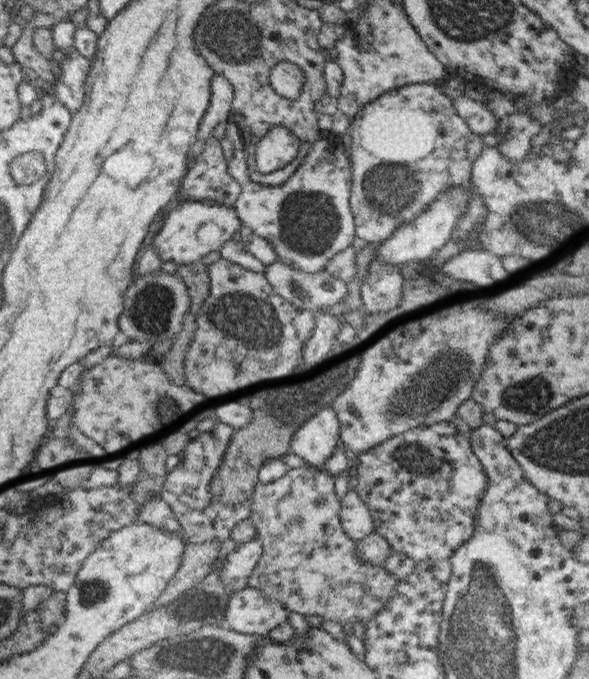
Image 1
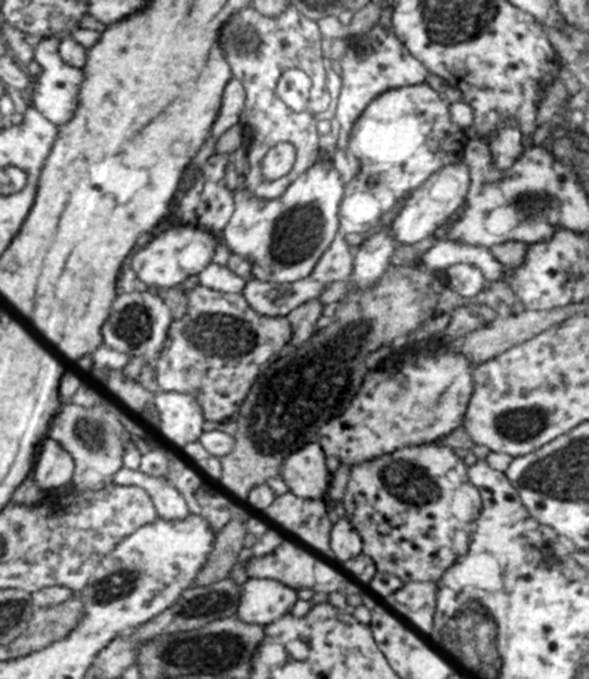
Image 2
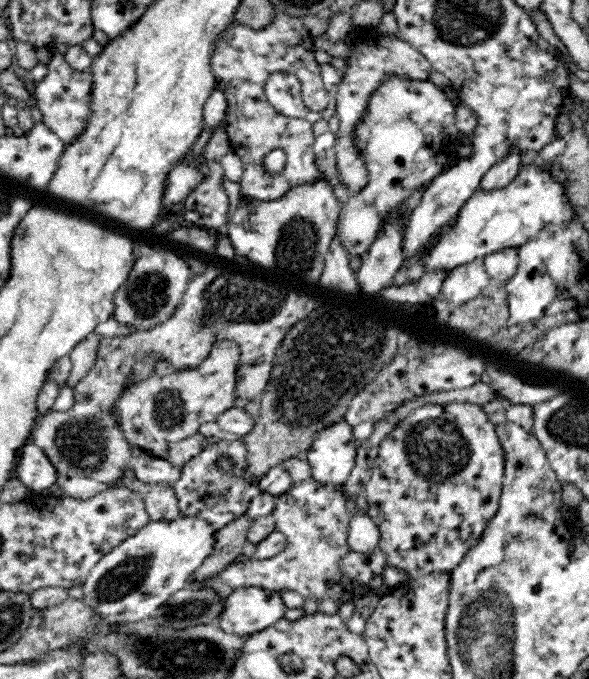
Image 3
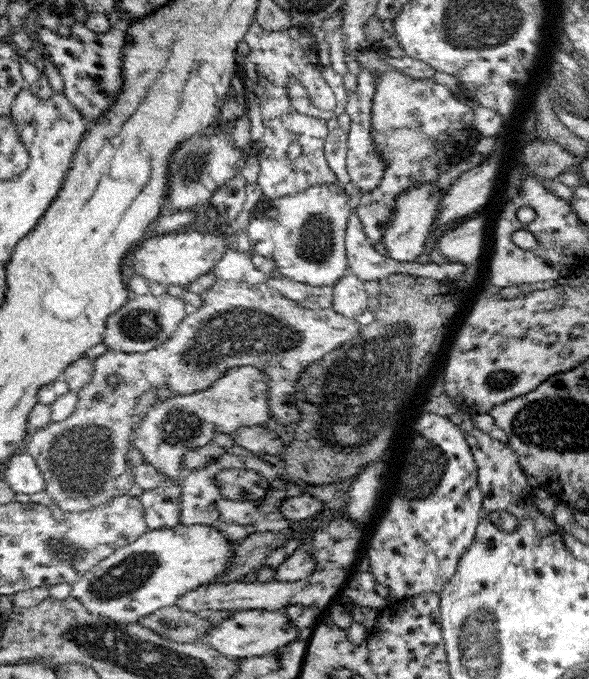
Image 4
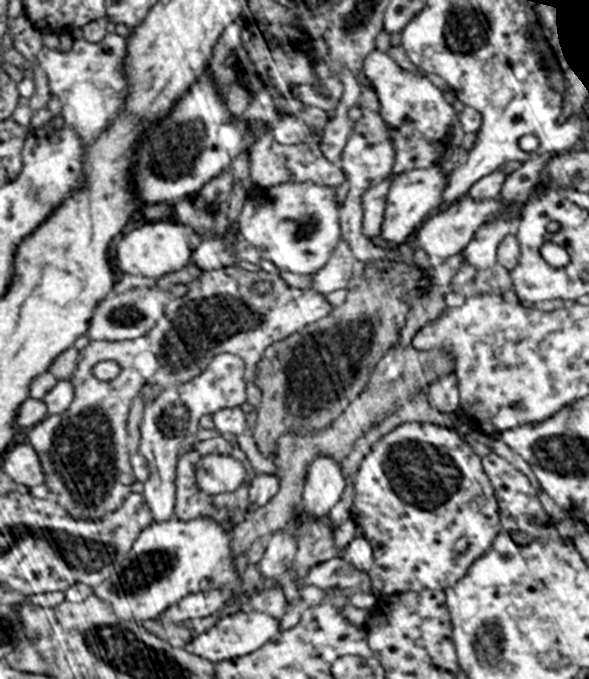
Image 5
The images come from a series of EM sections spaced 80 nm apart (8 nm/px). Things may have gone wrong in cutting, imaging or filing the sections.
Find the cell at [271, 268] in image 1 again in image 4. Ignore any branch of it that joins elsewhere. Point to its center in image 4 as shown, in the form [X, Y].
[312, 297]

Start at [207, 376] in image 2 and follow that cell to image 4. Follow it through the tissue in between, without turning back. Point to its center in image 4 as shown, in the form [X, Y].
[252, 325]

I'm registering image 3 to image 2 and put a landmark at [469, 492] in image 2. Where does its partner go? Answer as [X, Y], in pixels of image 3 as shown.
[491, 451]

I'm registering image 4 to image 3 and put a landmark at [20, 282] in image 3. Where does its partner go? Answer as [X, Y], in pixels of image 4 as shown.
[11, 305]

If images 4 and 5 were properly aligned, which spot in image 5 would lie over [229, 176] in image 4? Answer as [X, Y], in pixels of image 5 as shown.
[214, 159]

